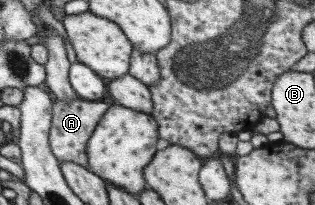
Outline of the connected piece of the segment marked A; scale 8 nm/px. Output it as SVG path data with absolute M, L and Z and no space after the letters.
M79 97L68 102L56 99L51 103L49 147L58 163L72 162L84 168L88 167L85 154L86 142L107 108L108 104L102 101L87 101Z

